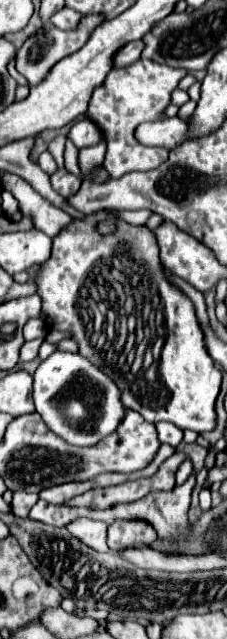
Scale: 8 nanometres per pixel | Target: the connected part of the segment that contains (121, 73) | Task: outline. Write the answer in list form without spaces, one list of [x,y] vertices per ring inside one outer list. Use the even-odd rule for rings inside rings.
[[[140,58],[138,62],[126,66],[126,68],[114,68],[108,78],[104,80],[102,86],[98,86],[92,92],[90,108],[88,108],[88,118],[94,118],[104,134],[106,134],[106,158],[104,158],[104,168],[112,178],[120,178],[126,172],[132,170],[150,170],[162,164],[168,158],[166,148],[148,148],[136,142],[134,138],[134,128],[140,122],[154,122],[162,120],[162,110],[170,104],[170,92],[178,88],[178,82],[186,76],[186,70],[170,68],[156,64],[152,60]]]

